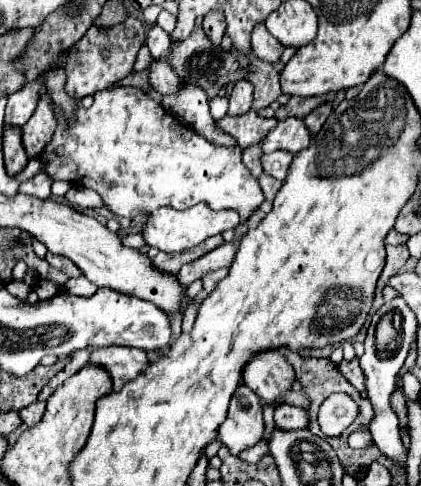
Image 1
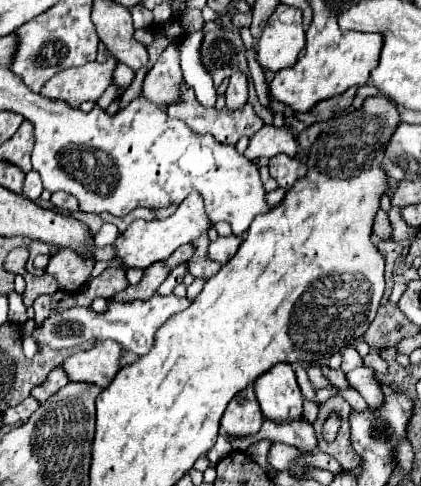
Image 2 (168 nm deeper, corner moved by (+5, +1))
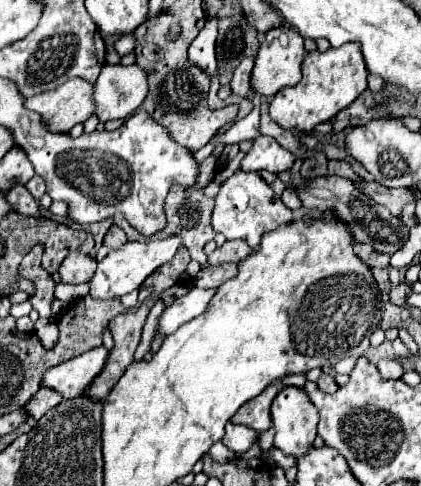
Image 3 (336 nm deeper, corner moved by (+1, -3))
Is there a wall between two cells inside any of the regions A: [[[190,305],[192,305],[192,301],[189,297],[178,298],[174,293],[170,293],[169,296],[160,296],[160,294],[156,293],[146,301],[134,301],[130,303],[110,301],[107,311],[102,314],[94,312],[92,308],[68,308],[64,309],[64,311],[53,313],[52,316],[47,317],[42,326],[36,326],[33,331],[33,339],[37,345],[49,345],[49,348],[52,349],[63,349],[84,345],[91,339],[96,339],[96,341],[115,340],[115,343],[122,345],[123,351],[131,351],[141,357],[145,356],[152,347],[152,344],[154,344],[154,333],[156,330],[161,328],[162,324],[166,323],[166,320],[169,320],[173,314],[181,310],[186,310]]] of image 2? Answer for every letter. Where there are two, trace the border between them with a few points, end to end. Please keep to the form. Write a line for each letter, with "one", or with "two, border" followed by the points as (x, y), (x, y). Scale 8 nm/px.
A: one

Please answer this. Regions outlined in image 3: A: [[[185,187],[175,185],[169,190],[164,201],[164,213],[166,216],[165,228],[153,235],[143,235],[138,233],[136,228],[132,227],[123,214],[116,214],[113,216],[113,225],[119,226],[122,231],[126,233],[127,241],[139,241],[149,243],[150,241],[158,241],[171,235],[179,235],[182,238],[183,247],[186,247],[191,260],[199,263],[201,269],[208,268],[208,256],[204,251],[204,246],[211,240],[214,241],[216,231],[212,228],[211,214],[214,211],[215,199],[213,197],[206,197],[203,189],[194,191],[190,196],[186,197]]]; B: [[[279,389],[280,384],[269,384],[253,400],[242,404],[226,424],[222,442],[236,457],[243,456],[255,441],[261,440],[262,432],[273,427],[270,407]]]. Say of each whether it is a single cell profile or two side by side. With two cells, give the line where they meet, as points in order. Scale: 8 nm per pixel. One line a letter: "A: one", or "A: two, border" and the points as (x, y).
A: one
B: two, border (228, 421), (246, 425), (261, 432)

